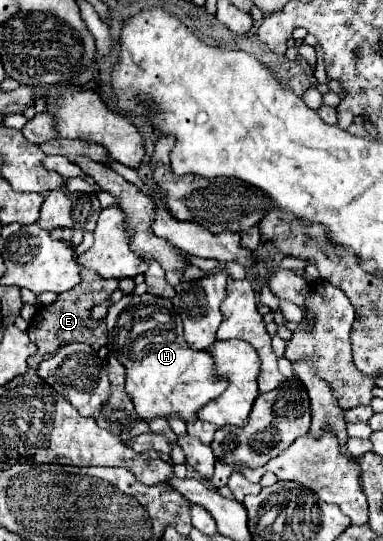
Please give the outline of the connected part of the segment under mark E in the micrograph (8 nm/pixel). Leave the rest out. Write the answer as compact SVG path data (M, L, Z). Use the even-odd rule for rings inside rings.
M81 268L81 282L79 282L79 286L75 286L75 288L71 288L67 292L61 292L57 296L57 300L51 306L47 306L45 310L41 310L35 316L35 320L31 322L29 338L35 342L37 354L33 354L27 360L29 368L37 370L39 364L45 358L57 354L57 350L61 346L71 344L71 342L85 342L85 344L93 346L93 350L103 348L107 344L107 326L105 326L105 320L93 320L91 318L91 310L93 310L93 306L107 302L117 288L119 288L119 280L117 278L101 278L93 270Z

